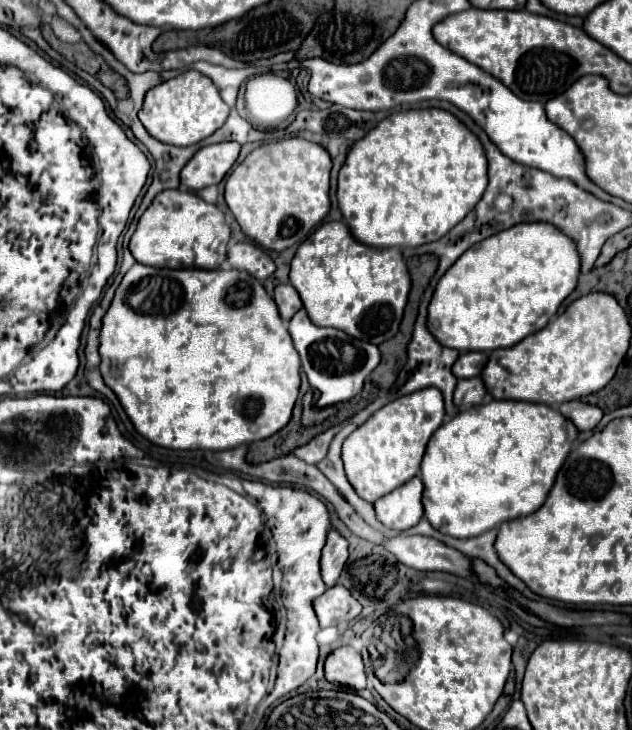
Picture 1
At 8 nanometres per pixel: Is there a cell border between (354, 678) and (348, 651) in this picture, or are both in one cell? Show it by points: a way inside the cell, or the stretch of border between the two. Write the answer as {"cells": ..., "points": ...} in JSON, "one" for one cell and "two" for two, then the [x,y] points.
{"cells":"one","points":[[350,667]]}

